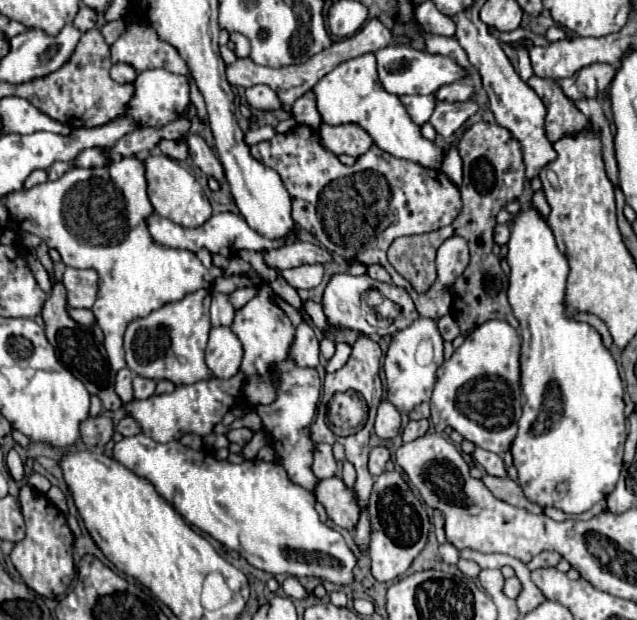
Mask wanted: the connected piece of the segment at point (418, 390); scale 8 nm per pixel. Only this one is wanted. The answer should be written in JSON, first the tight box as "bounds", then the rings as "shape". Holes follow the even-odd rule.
{"bounds":[383,318,443,412],"shape":[[[417,318],[411,326],[397,332],[389,344],[389,350],[385,354],[383,370],[387,380],[387,400],[399,410],[399,412],[411,412],[421,402],[431,400],[433,384],[435,384],[435,372],[443,364],[443,338],[437,330],[437,322],[431,318]],[[423,342],[431,342],[433,346],[433,360],[431,364],[415,364],[415,348]]]}

